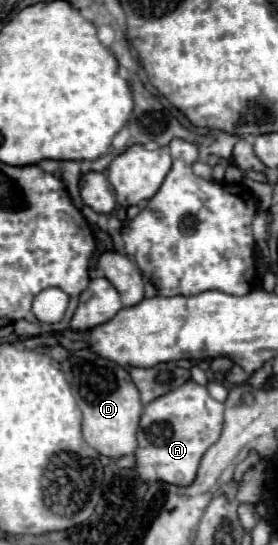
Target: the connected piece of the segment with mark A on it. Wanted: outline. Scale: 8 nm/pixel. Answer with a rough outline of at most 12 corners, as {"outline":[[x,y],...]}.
{"outline":[[186,381],[144,407],[136,471],[190,485],[224,405]]}

